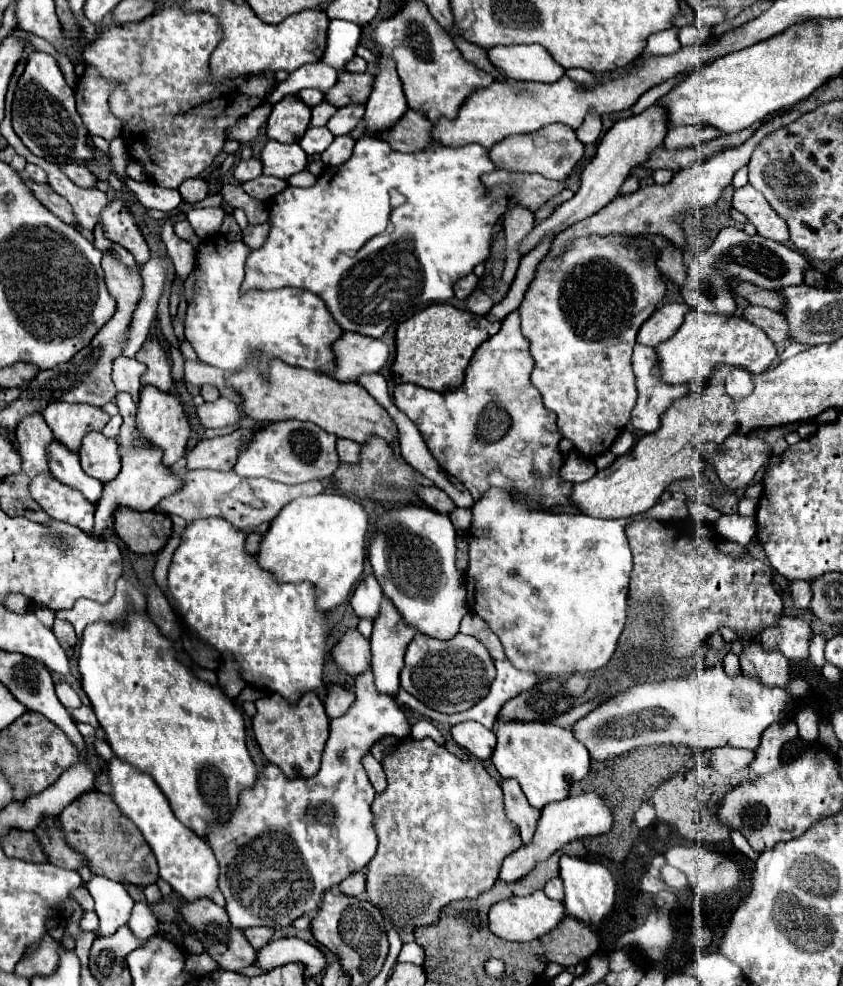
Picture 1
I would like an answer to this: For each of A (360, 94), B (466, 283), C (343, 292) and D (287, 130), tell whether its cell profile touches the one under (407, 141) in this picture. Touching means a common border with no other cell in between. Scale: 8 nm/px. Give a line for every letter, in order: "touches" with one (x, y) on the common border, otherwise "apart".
A: apart
B: apart
C: touches (403, 151)
D: apart

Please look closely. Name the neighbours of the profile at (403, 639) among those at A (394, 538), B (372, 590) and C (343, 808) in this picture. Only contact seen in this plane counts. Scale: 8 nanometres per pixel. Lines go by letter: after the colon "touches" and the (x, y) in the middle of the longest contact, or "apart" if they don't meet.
A: touches (400, 613)
B: touches (379, 608)
C: touches (375, 685)

